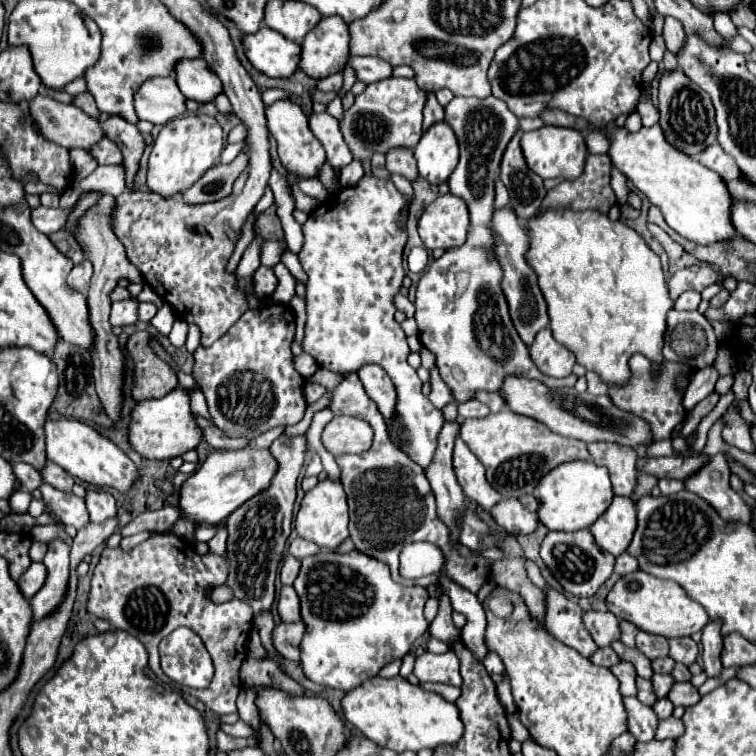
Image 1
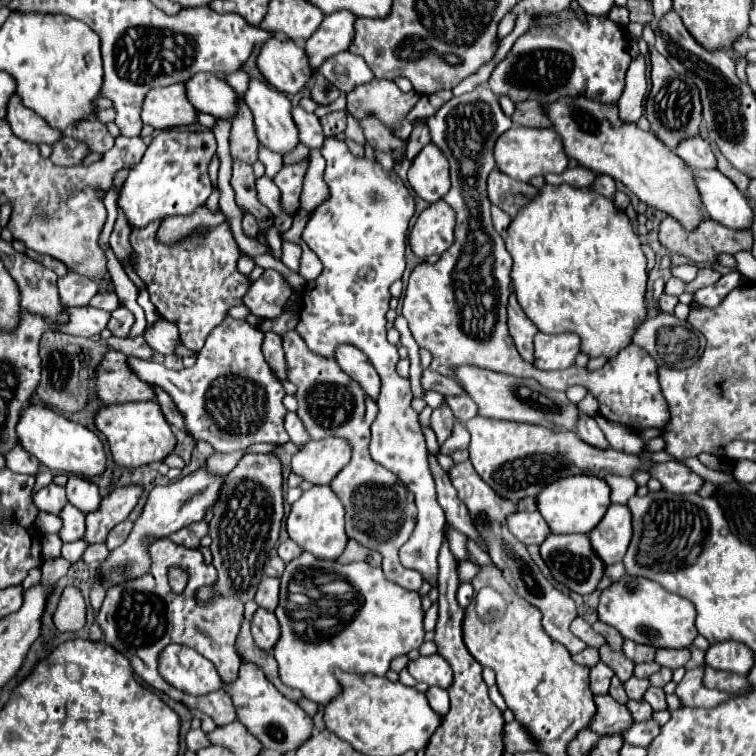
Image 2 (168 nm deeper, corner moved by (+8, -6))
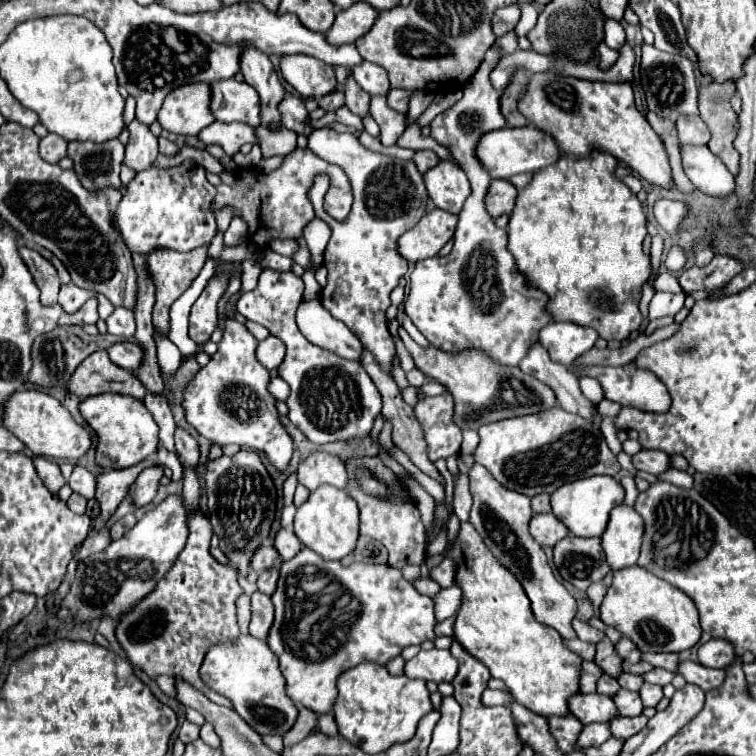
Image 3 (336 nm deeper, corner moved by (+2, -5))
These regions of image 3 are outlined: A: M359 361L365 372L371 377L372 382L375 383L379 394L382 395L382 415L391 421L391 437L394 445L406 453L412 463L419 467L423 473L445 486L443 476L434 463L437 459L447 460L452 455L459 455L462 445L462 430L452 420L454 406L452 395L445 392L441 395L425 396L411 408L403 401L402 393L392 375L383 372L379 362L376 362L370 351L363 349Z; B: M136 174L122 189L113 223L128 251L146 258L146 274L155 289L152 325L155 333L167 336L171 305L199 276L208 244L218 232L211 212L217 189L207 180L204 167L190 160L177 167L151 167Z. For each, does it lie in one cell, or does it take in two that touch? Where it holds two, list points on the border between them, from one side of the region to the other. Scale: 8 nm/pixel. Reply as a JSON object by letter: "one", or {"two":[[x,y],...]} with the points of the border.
{"A":{"two":[[413,408],[412,411],[421,427],[427,457],[433,463]]},"B":{"two":[[207,246],[201,245],[182,252],[158,249],[153,250],[145,257]]}}

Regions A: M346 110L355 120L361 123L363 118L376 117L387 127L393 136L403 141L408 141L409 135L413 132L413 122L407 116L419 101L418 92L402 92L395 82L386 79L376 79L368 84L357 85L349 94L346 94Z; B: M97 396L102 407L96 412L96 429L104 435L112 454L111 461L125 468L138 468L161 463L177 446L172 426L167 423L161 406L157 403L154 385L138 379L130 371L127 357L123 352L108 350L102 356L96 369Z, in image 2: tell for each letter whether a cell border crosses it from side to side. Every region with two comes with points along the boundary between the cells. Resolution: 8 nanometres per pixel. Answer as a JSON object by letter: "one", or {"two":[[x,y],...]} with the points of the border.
{"A":"one","B":{"two":[[153,399],[127,401],[102,405]]}}

